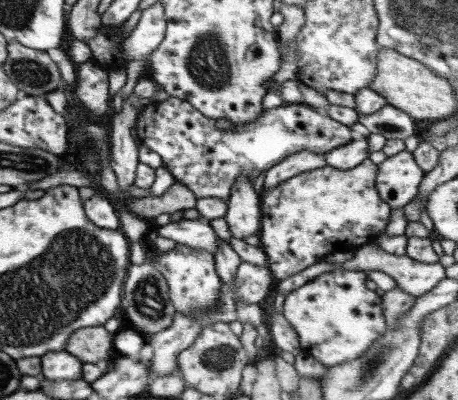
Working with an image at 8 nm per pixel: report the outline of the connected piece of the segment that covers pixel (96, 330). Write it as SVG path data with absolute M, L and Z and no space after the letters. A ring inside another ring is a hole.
M103 326L90 328L90 330L76 330L70 336L66 350L82 362L96 364L98 360L111 361L114 356L110 354L115 354L112 339L113 334Z

